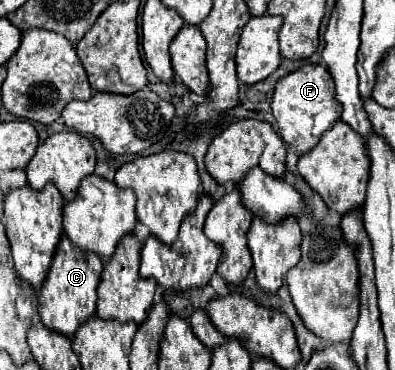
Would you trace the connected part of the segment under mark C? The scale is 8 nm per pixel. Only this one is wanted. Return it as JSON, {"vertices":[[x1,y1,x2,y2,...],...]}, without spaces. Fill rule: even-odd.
{"vertices":[[65,234,57,246,51,270,47,280,39,292,39,316,49,330,59,334,71,336,87,318,95,316,95,302,97,302,97,286,103,272,103,262,99,256,79,250]]}

